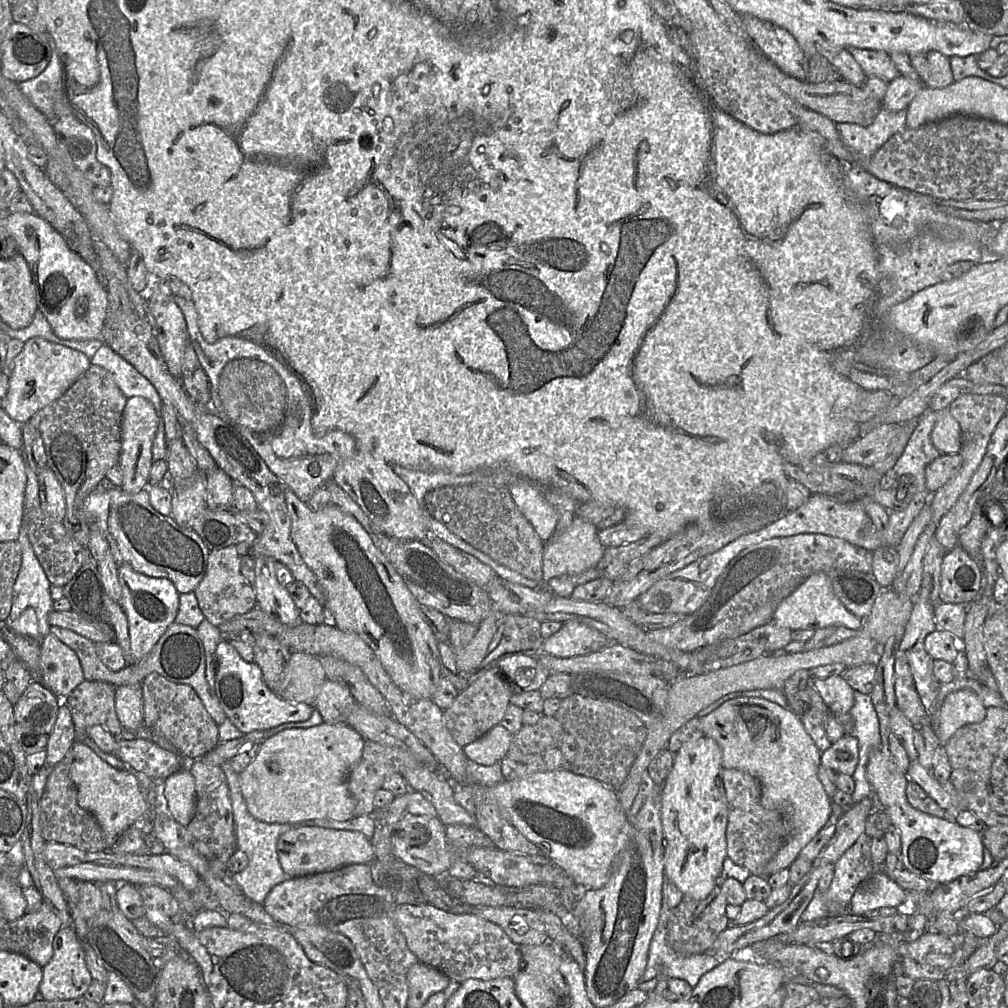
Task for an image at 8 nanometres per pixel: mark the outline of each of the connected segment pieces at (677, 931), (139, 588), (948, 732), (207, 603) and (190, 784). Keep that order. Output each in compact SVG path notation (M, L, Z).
M721 881L703 900L696 900L684 895L681 902L669 913L666 935L668 945L682 956L704 953L717 936L731 924L726 914L727 904L726 896L721 888Z
M129 564L120 565L119 583L122 589L121 606L127 614L129 624L132 663L128 665L136 665L153 650L169 626L175 621L180 605L180 593L169 579L142 574L135 571Z
M974 691L950 693L936 712L934 704L934 731L940 745L946 745L961 727L981 722L985 715L986 707Z
M235 545L212 549L208 558L206 574L193 591L205 619L218 627L257 606L254 586L241 573L241 559Z
M188 768L171 775L160 786L168 812L181 825L188 826L196 806L195 779Z

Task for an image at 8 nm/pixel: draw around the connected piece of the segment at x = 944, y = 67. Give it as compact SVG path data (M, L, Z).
M937 51L920 52L909 55L924 86L947 87L954 78L950 58Z

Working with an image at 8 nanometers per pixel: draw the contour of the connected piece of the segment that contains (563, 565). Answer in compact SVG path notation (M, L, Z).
M574 516L571 524L562 532L554 532L552 537L544 541L543 579L549 581L557 576L573 577L595 567L602 559L605 547L598 537L599 529L591 522Z

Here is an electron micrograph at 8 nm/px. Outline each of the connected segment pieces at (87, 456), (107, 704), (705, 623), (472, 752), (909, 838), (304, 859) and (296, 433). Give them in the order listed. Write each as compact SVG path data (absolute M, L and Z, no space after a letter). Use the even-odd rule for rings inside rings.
M91 363L84 375L63 396L42 408L28 421L40 432L45 447L46 466L53 471L64 489L66 514L63 524L69 534L83 546L88 546L90 539L90 530L85 523L85 500L100 486L107 472L119 463L122 417L127 399L113 375L105 368Z
M87 681L80 683L64 700L69 707L76 732L76 741L79 736L86 736L88 730L94 725L101 725L112 735L117 737L122 732L122 725L115 710L115 687L106 682Z
M822 533L774 537L742 550L726 566L709 598L693 614L674 625L647 629L657 642L684 652L736 638L771 622L778 604L810 575L834 569L855 569L871 573L872 552L848 541Z
M496 725L481 738L463 747L463 752L468 760L491 766L507 756L512 738L512 733L504 726Z
M881 746L871 753L866 775L872 795L901 834L900 854L906 870L942 885L981 868L985 847L983 833L913 808L906 797L909 778L896 767L887 749Z
M297 826L283 833L277 842L277 854L290 877L330 872L351 864L370 864L375 859L370 839L361 832L317 826Z
M176 296L174 300L184 315L189 340L209 379L211 397L207 411L239 427L270 470L308 503L314 492L333 478L341 461L357 450L355 438L339 429L315 435L311 425L315 410L312 396L302 379L276 353L239 336L207 342L199 332L192 297L186 300Z

